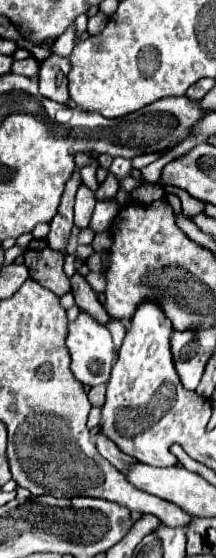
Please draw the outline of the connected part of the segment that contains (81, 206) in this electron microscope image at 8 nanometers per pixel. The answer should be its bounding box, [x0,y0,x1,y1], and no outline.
[74,186,94,228]

